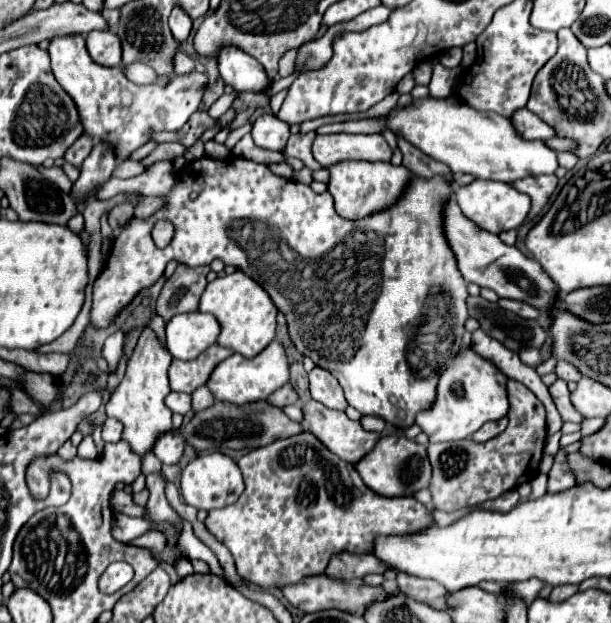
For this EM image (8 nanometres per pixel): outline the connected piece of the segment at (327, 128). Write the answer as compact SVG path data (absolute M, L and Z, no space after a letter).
M360 119L360 121L346 121L346 123L330 123L330 125L322 125L316 129L316 133L378 133L384 127L384 119L376 119L376 123Z

